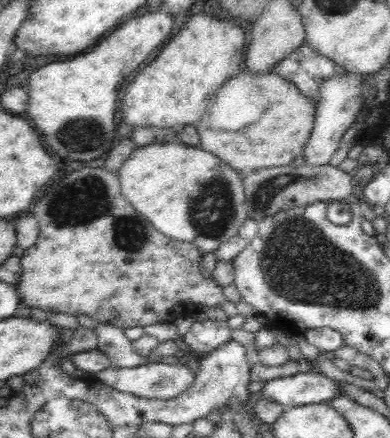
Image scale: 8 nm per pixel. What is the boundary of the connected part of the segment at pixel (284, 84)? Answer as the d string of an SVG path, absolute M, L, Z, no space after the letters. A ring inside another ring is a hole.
M239 71L235 76L230 77L217 89L217 91L214 93L214 95L211 98L210 104L207 107L207 111L202 115L202 118L200 119L199 123L196 123L196 130L198 131L199 137L200 137L200 145L199 147L201 149L204 149L205 151L208 151L209 153L212 153L213 155L216 155L221 159L222 161L227 161L233 169L237 169L237 171L243 171L243 169L247 169L247 171L251 172L253 170L257 169L264 169L264 168L275 168L280 166L289 166L293 163L293 161L296 159L296 157L299 157L299 155L302 155L303 148L305 147L305 144L307 143L307 140L310 138L311 130L314 126L314 119L315 119L315 113L316 112L316 104L312 102L312 99L310 97L305 97L299 89L296 88L296 85L294 83L291 83L290 81L287 81L286 79L283 79L280 75L277 75L275 72L269 72L269 73L253 73L252 71ZM251 109L259 109L261 111L261 115L253 121L253 123L249 123L247 127L243 127L243 129L239 129L239 131L231 131L231 129L223 129L223 127L219 127L219 119L223 119L223 117L229 117L229 113L237 113L237 111L251 111Z

